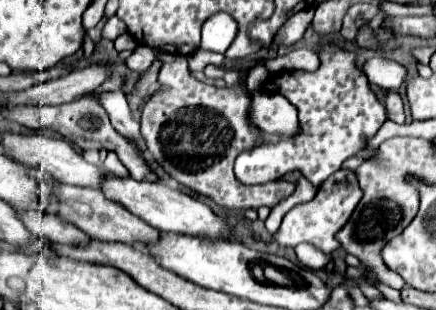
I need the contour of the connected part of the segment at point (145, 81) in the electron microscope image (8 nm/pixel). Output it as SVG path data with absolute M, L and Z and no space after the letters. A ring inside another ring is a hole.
M155 59L153 64L151 65L151 68L141 74L135 89L126 95L128 101L131 97L134 96L139 97L140 100L143 100L143 98L147 95L148 92L153 93L153 91L155 92L159 90L160 85L158 85L157 78L160 67L161 62Z

